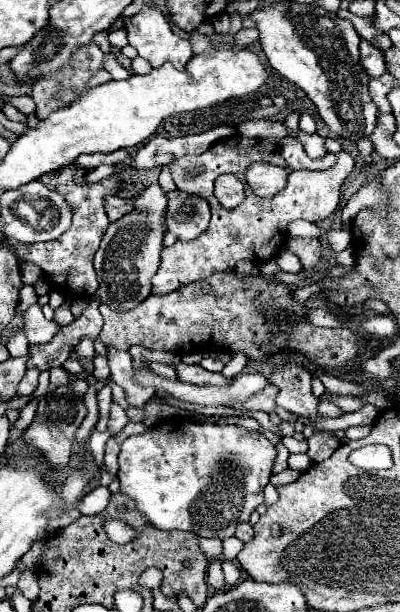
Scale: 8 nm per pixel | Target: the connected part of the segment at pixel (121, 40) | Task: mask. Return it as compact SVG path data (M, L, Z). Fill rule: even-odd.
M116 29L109 31L108 40L112 46L118 49L122 49L128 44L127 33L124 29Z

